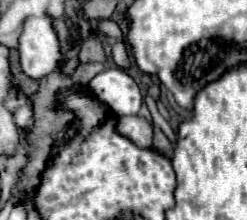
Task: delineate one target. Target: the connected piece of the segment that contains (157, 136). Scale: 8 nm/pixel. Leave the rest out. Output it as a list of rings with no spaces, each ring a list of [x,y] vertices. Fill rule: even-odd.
[[[154,129],[154,145],[152,145],[156,151],[160,151],[164,157],[172,157],[172,151],[174,151],[174,145],[166,139],[166,135],[160,131],[160,129]]]

